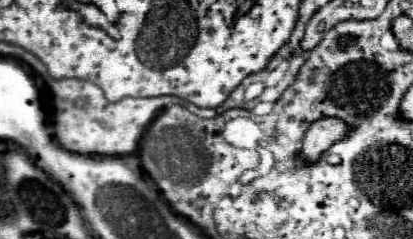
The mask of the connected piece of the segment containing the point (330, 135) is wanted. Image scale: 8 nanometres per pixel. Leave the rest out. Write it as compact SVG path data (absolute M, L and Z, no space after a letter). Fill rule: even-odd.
M338 118L316 120L308 128L302 140L302 148L300 148L302 160L306 160L306 164L314 164L314 160L318 160L318 156L322 156L326 148L330 148L334 142L338 142L344 136L346 136L346 124L342 120Z

